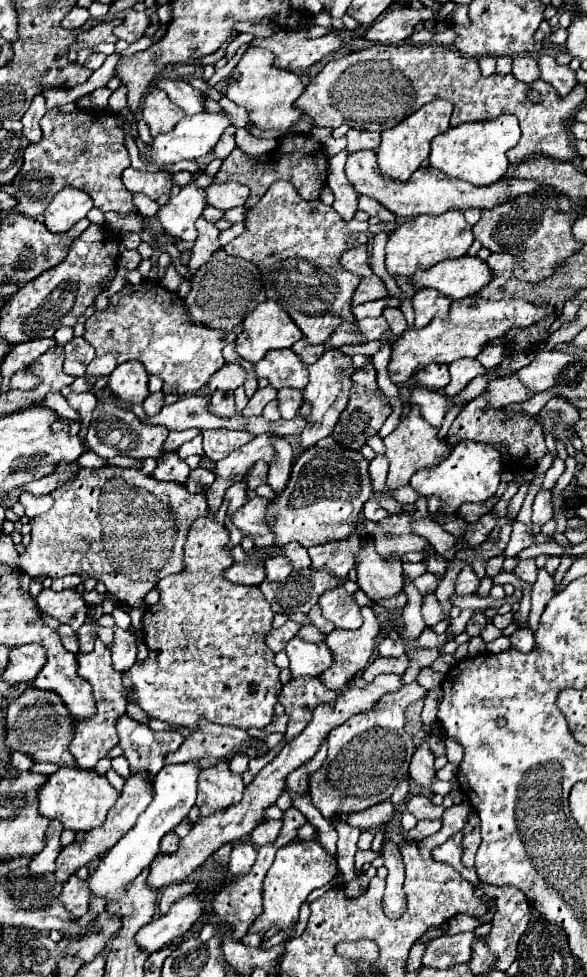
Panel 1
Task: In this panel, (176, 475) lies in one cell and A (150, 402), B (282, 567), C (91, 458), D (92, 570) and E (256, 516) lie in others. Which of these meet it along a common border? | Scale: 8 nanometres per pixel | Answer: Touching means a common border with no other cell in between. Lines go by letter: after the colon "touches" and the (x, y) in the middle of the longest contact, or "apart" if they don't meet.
A: apart
B: apart
C: apart
D: touches (166, 480)
E: apart

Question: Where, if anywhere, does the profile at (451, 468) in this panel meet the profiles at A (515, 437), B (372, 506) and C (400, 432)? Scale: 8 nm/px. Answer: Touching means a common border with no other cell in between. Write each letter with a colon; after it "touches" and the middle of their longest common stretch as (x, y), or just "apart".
A: touches (484, 443)
B: apart
C: touches (431, 467)

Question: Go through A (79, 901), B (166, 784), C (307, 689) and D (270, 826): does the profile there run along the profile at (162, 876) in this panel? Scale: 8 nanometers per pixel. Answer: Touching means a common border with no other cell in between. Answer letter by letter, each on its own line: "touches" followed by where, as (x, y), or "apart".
A: apart
B: touches (152, 860)
C: touches (311, 716)
D: touches (254, 828)

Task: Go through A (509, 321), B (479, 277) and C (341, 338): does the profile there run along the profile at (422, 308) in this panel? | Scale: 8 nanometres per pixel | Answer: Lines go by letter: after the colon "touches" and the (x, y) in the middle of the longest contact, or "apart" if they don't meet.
A: touches (435, 318)
B: touches (437, 290)
C: apart

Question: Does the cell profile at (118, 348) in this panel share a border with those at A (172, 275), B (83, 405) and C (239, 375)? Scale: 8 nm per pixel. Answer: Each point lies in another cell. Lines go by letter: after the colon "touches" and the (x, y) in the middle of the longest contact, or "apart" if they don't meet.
A: touches (166, 287)
B: apart
C: touches (212, 375)

